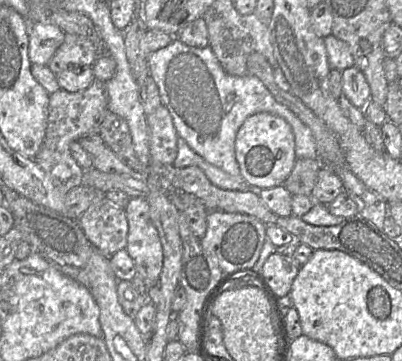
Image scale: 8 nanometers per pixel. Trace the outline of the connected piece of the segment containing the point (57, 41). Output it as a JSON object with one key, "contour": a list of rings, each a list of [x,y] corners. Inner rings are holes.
{"contour":[[[48,22],[29,23],[28,56],[32,64],[48,66],[56,50],[63,43],[65,32]]]}

